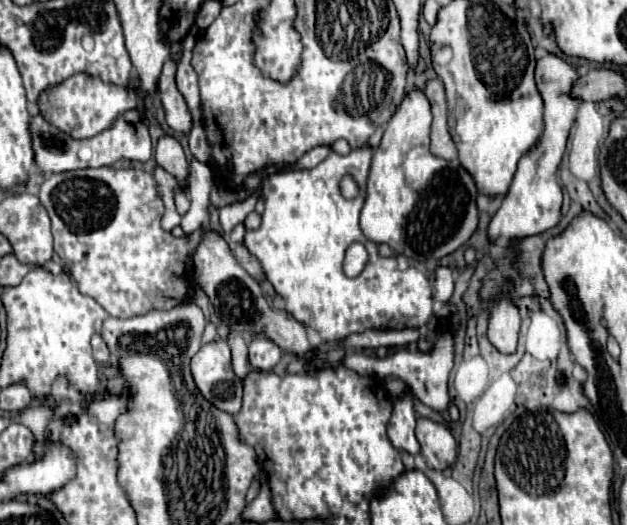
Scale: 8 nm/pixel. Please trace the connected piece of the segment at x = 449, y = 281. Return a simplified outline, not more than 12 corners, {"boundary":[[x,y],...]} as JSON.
{"boundary":[[435,269],[435,299],[449,301],[453,295],[453,271]]}

